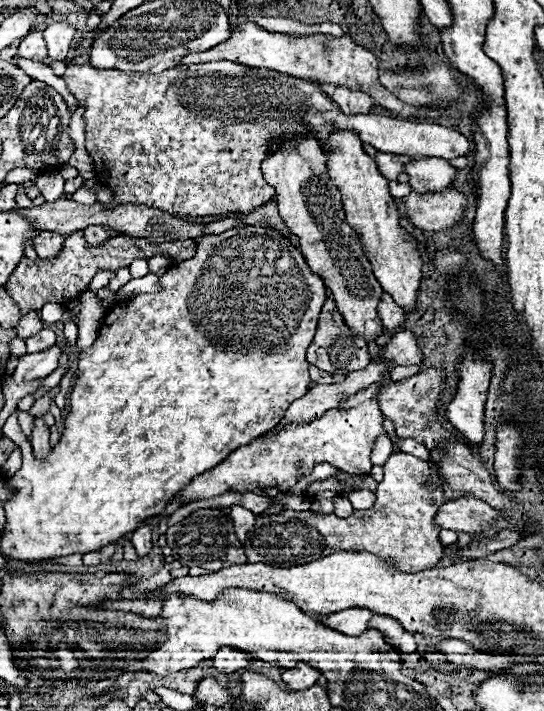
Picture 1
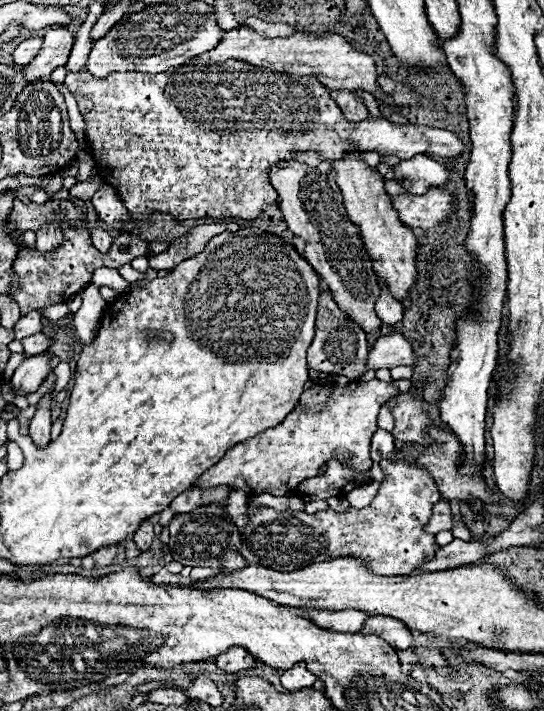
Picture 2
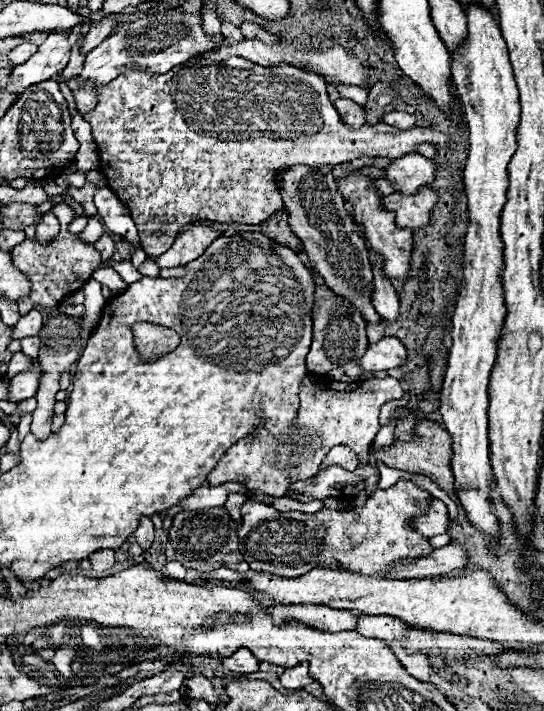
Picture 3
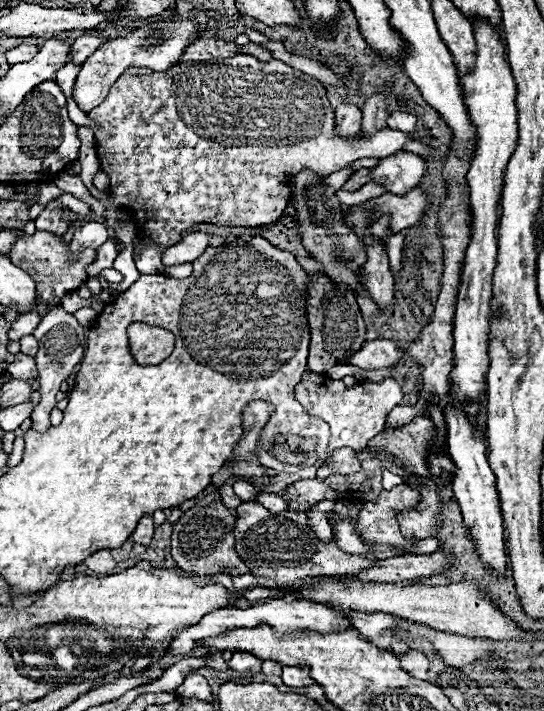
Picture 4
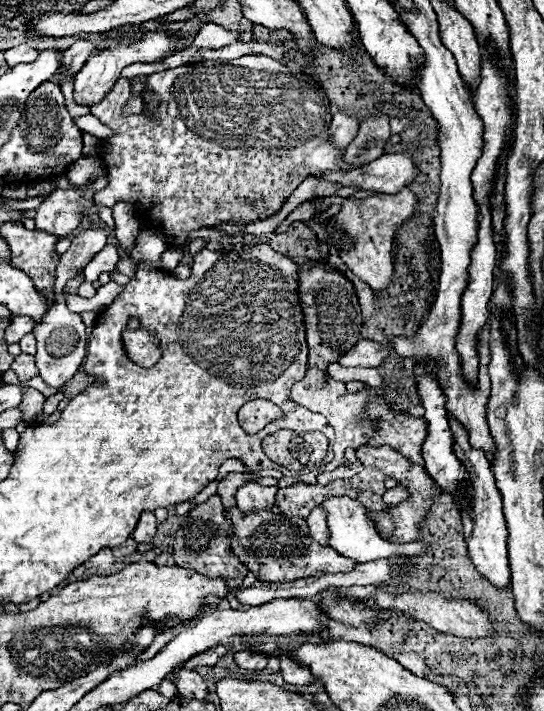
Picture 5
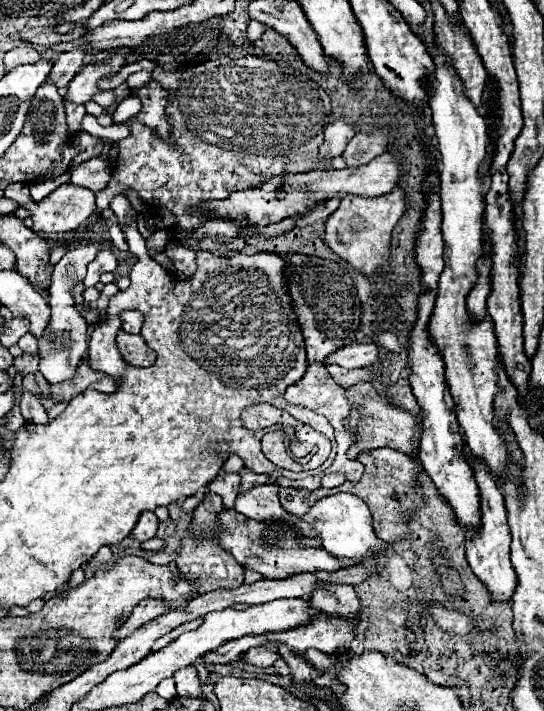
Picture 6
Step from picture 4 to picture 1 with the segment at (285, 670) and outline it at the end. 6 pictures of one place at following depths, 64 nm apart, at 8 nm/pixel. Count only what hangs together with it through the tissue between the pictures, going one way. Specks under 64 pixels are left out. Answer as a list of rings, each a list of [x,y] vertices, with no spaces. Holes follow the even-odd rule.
[[[298,662],[290,670],[284,670],[284,674],[282,674],[282,680],[290,690],[310,688],[318,682],[318,678],[320,678],[320,674],[314,668],[310,668],[308,664],[302,664],[302,662]]]

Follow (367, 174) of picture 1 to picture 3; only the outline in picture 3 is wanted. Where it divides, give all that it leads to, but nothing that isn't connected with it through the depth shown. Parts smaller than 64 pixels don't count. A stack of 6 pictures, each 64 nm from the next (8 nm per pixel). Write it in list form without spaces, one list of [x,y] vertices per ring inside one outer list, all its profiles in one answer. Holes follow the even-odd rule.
[[[352,172],[348,178],[340,180],[338,182],[338,188],[340,192],[344,194],[344,198],[352,204],[352,218],[356,224],[360,224],[364,228],[364,234],[366,234],[366,242],[368,242],[368,248],[374,250],[374,252],[380,252],[384,256],[384,274],[390,276],[390,280],[400,280],[404,282],[406,276],[408,276],[408,270],[410,270],[410,250],[412,250],[412,232],[410,230],[402,230],[402,228],[396,228],[394,224],[394,212],[386,212],[382,210],[382,194],[378,194],[372,186],[372,180],[358,174],[358,172]]]

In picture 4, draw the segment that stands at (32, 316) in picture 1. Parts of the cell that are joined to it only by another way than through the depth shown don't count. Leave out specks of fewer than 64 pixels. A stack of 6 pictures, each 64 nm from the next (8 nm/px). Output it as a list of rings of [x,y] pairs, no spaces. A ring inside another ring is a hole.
[[[32,312],[32,314],[20,314],[18,320],[14,320],[14,324],[10,326],[8,338],[10,340],[20,340],[22,336],[32,334],[34,328],[38,326],[38,322],[40,322],[40,314],[36,314],[36,312]]]

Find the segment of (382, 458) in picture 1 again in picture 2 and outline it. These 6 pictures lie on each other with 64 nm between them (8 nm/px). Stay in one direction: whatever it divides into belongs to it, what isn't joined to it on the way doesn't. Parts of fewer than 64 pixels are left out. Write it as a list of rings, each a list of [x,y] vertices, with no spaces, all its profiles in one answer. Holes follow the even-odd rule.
[[[378,428],[376,434],[374,434],[374,438],[372,438],[372,460],[380,462],[392,450],[394,450],[394,438],[392,438],[392,434],[388,430]]]

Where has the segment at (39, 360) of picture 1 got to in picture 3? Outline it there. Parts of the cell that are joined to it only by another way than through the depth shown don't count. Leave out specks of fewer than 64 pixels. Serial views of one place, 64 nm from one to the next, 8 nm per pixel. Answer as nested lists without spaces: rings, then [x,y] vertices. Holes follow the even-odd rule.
[[[34,364],[28,372],[22,372],[10,379],[6,400],[18,404],[18,402],[32,398],[38,390],[38,380],[40,380],[40,368],[38,368],[38,364]]]

